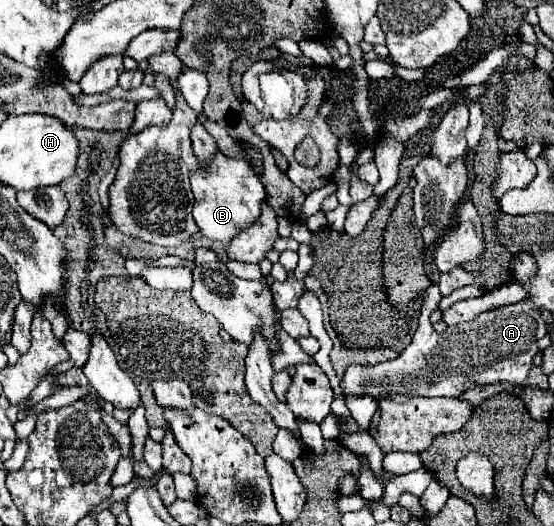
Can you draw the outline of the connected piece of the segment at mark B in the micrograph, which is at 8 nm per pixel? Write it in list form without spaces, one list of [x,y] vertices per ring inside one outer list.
[[[219,149],[215,151],[211,165],[201,167],[197,173],[191,175],[191,191],[195,195],[193,217],[201,233],[221,243],[229,243],[239,231],[251,227],[259,219],[261,203],[267,197],[265,187],[253,167],[243,159],[227,157]]]

